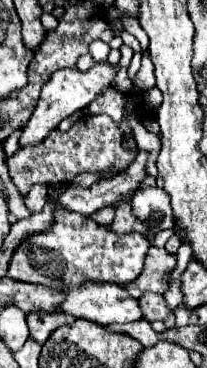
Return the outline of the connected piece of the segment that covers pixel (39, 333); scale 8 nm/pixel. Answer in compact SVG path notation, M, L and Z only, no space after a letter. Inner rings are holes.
M28 314L28 326L30 326L30 338L44 344L48 336L60 328L60 326L72 326L74 316L70 314Z

